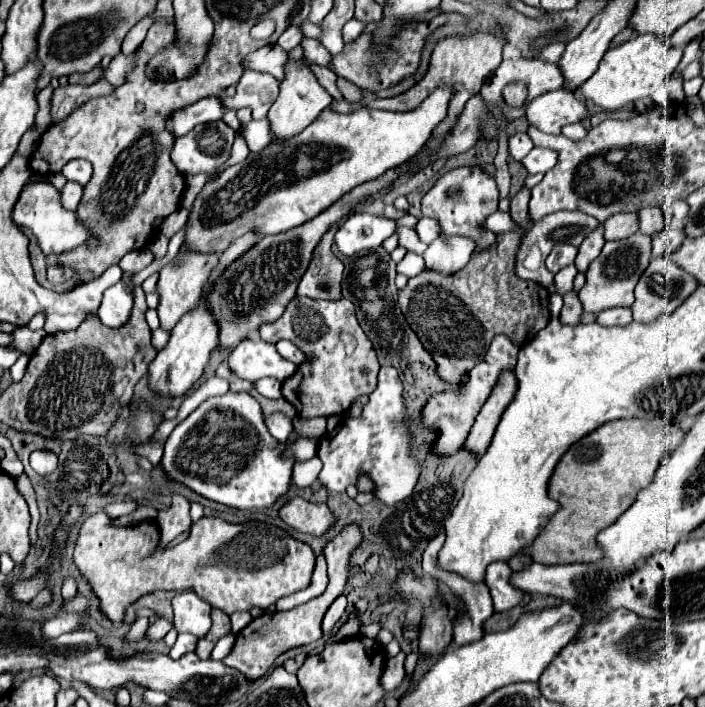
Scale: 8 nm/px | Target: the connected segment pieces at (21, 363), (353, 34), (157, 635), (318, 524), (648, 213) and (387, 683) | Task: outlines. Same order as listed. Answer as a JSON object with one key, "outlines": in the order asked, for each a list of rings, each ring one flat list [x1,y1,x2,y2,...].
{"outlines":[[[22,355,16,361,16,363,10,368,13,382,18,382,23,378,29,360,30,360,29,356]],[[350,19,346,25,344,25,344,29,342,29,342,39,346,45,348,43,352,43,360,33,362,33,362,29,364,29,364,23,360,23,358,19]],[[156,619,156,621,146,629,144,637,146,637,146,639,150,639,150,641,158,641,158,639,162,639,170,629,172,629,172,621]],[[296,497,280,509,280,519,300,533,322,537,332,527,334,513,328,509,328,505,316,505]],[[648,207,648,209,640,209,638,211,638,229,644,235,656,235,662,227,662,215,658,209]],[[400,651,396,656,386,660,385,670,381,683,386,691,396,689,405,676,405,658,406,654]]]}

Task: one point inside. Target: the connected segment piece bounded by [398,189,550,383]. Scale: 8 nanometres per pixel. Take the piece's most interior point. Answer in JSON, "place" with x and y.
{"place":[456,317]}

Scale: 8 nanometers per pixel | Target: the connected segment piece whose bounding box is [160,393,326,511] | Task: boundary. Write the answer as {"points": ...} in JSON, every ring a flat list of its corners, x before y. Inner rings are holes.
{"points":[[226,393,226,395,220,395,220,397,210,397,194,413,190,413,172,431,172,435,166,439,160,467,162,467,162,471,168,479,188,487,196,495,210,499,214,503,222,503,226,507,242,509,242,511,256,511,256,509,272,507,278,501,278,497,282,497,290,487,290,475,292,475,295,460,284,455,286,447,300,436,318,439,326,433,326,419,324,417,303,419,296,416,293,419,293,426,294,433,289,441,284,445,276,443,276,439,264,427,262,409,252,395,248,395,248,393]]}

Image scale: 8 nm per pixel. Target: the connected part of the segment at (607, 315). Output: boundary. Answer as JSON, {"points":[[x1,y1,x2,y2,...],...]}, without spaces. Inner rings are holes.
{"points":[[606,309,602,313,598,313,596,321,600,325,628,325,632,323,632,311,630,309]]}

